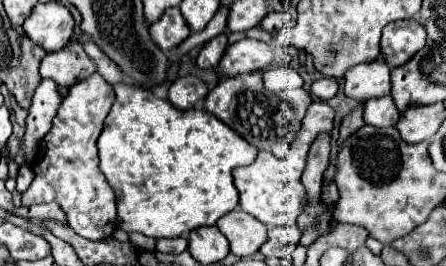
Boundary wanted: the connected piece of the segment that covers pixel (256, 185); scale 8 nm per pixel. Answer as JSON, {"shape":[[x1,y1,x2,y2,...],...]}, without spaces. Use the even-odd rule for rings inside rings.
{"shape":[[312,101,308,111,306,111,306,115,304,115,304,119,302,119,300,131,294,137,294,143,290,143,290,151,288,151,286,159,278,159,278,157,270,155,270,151,260,151,252,165,236,167,234,169,234,183,236,183,236,189,240,193,240,206,238,205,236,209,242,209,242,211,250,213,252,217,256,217,258,221,262,221,266,225,266,241,268,241,268,229,270,227,274,227,274,225,294,227,296,225,296,217,304,211,304,197,306,197,306,193,304,193,304,187,300,183,300,175,304,171,308,149,314,143,314,139,318,139,320,133,332,133,332,127,334,127,334,109,328,103,324,103,324,101]]}

